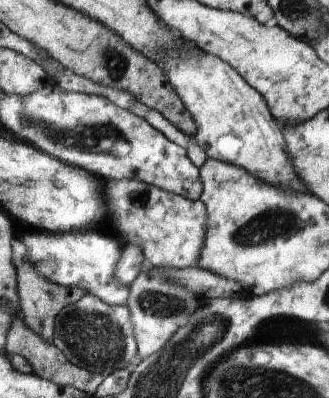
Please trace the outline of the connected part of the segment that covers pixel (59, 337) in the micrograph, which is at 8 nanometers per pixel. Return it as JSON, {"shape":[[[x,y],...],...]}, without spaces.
{"shape":[[[86,293],[80,301],[62,309],[56,320],[57,327],[51,342],[61,349],[74,365],[90,370],[90,373],[99,373],[105,378],[116,369],[127,368],[138,354],[137,338],[134,337],[137,328],[130,319],[130,310],[127,305],[110,305],[101,298]]]}

